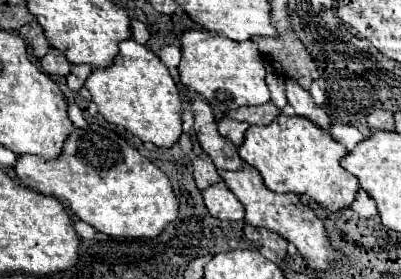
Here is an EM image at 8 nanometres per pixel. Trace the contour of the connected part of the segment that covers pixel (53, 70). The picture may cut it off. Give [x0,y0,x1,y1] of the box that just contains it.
[38,47,70,77]

